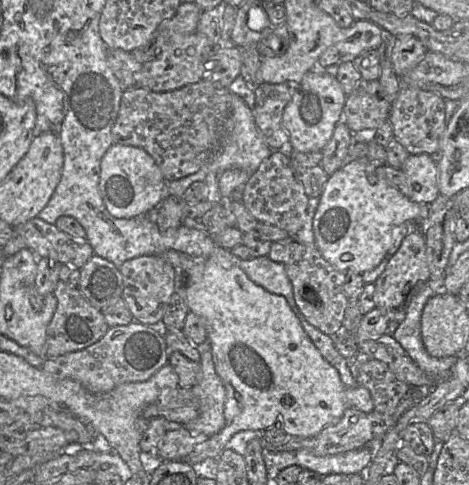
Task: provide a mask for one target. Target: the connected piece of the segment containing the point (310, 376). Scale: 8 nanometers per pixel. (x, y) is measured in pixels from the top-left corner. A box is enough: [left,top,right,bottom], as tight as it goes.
[185,258,348,465]

